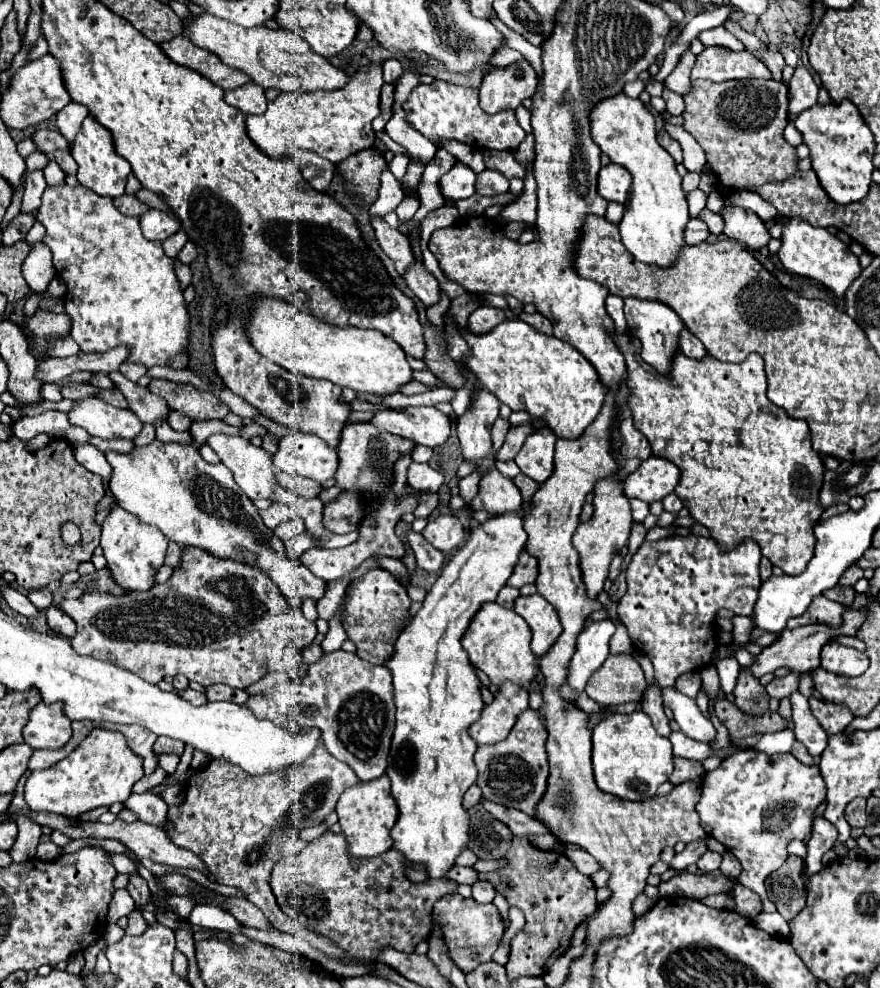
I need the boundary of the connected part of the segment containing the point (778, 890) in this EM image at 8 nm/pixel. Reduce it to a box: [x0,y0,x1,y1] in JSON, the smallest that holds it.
[765,855,805,921]

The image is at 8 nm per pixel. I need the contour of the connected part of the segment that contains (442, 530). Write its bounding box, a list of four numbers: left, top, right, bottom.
[423,515,465,553]

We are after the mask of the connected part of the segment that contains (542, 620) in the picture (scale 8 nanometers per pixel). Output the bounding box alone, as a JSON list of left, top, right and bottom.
[515,593,563,657]

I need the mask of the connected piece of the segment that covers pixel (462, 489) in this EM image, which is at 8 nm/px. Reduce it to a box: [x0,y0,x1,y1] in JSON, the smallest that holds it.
[459,471,479,503]

